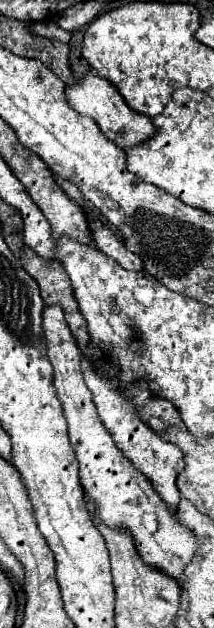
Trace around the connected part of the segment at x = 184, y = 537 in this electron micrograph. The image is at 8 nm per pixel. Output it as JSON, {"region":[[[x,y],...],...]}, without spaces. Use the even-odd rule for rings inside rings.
{"region":[[[58,304],[44,306],[42,310],[42,332],[46,340],[46,356],[54,368],[54,388],[56,396],[62,402],[64,418],[68,422],[70,444],[80,462],[80,482],[86,494],[94,500],[98,508],[98,516],[114,528],[126,528],[134,536],[136,550],[146,564],[160,568],[162,572],[170,572],[172,578],[182,582],[182,572],[188,560],[196,550],[196,536],[182,524],[178,524],[178,516],[170,510],[150,486],[144,474],[138,474],[128,458],[114,446],[110,432],[102,428],[98,412],[94,410],[92,396],[88,386],[84,384],[80,370],[80,348],[76,338],[72,336],[62,308]]]}

